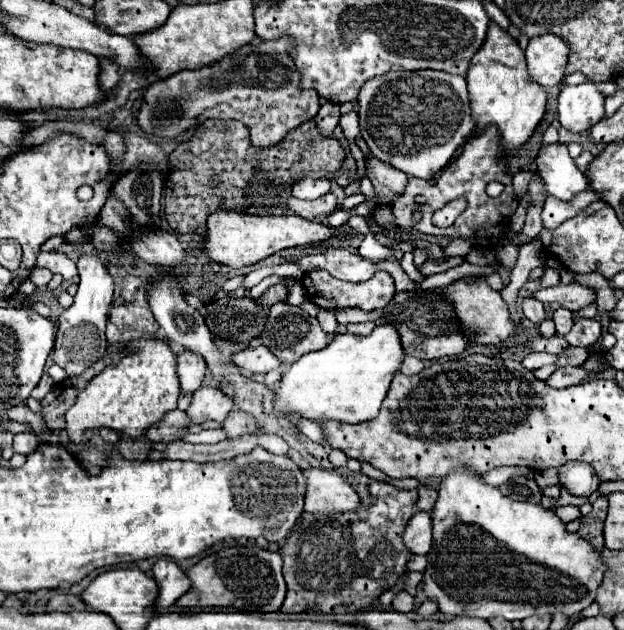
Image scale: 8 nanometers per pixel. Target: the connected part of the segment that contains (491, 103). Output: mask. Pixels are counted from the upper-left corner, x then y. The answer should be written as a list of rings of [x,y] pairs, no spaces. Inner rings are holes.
[[[489,24],[489,36],[473,56],[467,72],[467,84],[477,130],[497,126],[505,152],[525,144],[545,114],[545,90],[527,74],[525,56],[517,40],[497,24]]]

